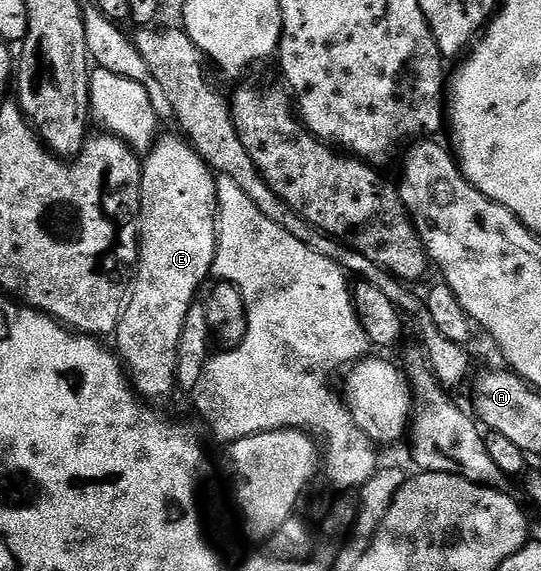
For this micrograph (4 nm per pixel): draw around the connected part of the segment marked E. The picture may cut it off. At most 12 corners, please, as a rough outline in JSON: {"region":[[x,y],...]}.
{"region":[[144,155],[138,266],[112,336],[135,392],[176,391],[218,244],[215,172]]}

